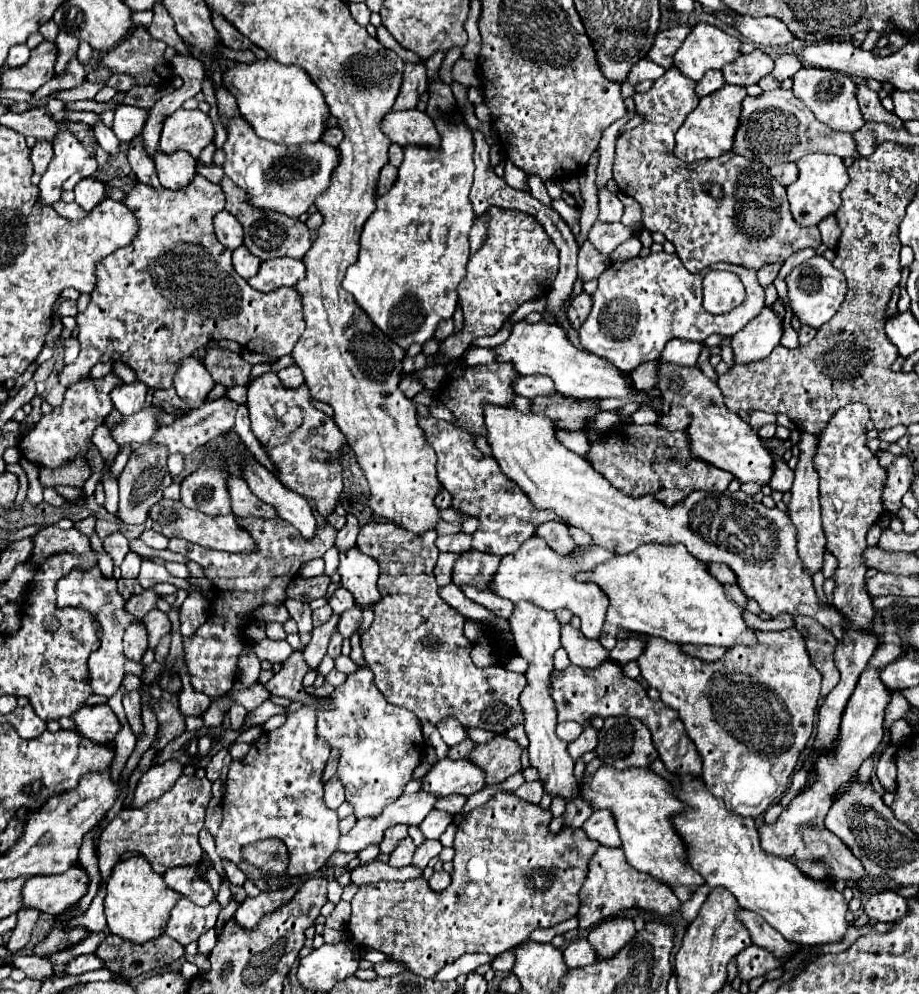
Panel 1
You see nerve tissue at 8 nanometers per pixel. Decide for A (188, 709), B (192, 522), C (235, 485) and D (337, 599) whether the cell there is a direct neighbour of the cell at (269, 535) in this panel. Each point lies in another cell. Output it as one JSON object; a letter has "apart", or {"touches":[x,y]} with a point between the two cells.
{"A":{"touches":[199,691]},"B":{"touches":[223,550]},"C":{"touches":[255,516]},"D":"apart"}

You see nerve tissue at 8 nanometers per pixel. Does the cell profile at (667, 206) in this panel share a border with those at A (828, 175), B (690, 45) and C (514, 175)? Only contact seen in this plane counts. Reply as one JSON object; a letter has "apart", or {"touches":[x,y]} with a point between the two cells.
{"A":{"touches":[792,215]},"B":{"touches":[683,74]},"C":"apart"}

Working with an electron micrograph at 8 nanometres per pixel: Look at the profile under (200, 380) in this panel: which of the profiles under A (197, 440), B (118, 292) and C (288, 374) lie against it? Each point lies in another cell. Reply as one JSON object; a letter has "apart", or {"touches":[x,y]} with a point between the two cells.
{"A":{"touches":[199,406]},"B":{"touches":[176,366]},"C":"apart"}

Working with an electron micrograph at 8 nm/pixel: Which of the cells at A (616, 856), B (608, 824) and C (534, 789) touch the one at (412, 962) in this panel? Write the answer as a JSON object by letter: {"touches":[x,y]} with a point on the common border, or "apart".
{"A":{"touches":[584,880]},"B":{"touches":[588,837]},"C":{"touches":[525,800]}}

